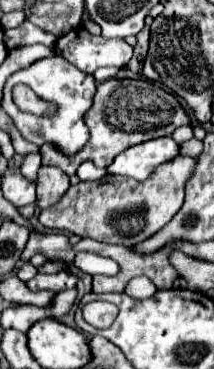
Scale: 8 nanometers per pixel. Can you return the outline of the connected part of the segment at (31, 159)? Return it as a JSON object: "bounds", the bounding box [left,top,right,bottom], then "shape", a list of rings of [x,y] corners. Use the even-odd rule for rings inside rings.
{"bounds":[20,151,40,181],"shape":[[[38,151],[38,153],[30,153],[30,155],[26,155],[24,161],[22,161],[22,165],[20,165],[20,169],[22,169],[22,173],[26,173],[28,179],[32,177],[32,179],[36,181],[38,165],[40,165],[40,151]]]}

